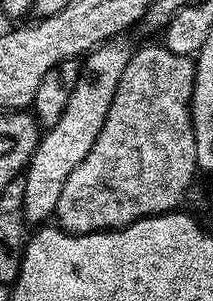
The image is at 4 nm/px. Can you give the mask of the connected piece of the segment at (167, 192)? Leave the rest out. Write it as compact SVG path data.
M167 46L143 47L132 54L129 65L125 65L125 73L121 73L121 85L117 85L117 93L113 97L113 105L109 105L109 117L105 117L105 125L101 125L101 137L93 141L93 149L89 149L89 157L69 173L69 181L65 181L65 190L61 193L61 201L57 201L54 218L58 226L70 235L88 235L94 231L116 231L119 227L128 227L138 219L148 219L151 215L166 215L174 211L187 195L191 182L197 176L195 165L195 134L191 124L191 94L195 88L195 59L190 55L178 55Z

